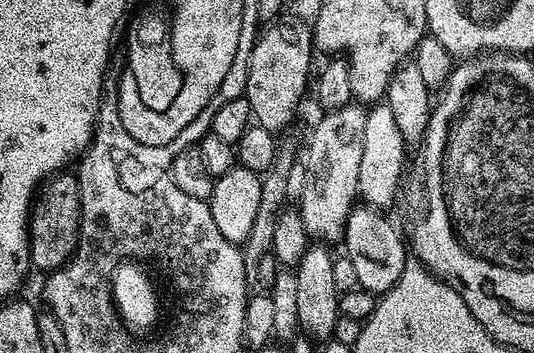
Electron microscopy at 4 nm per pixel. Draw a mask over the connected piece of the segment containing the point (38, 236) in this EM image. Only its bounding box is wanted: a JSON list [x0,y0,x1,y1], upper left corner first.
[29,171,82,272]

